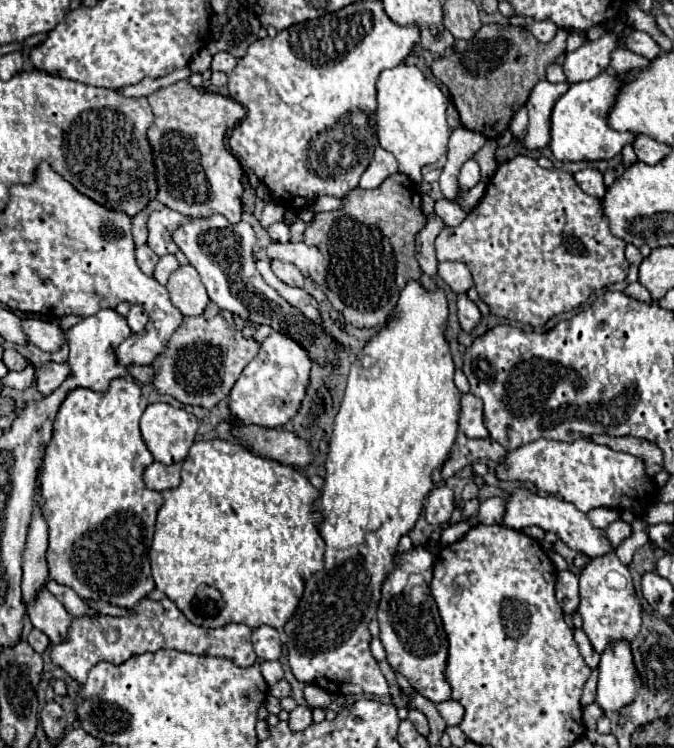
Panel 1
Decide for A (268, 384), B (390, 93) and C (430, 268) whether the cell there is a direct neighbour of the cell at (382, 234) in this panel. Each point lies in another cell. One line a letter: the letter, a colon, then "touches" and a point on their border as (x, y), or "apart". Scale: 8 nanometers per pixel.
A: apart
B: touches (408, 177)
C: touches (415, 245)

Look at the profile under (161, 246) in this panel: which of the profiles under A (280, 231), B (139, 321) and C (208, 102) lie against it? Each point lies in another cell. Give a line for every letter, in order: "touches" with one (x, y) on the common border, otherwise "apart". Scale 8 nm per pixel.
A: apart
B: apart
C: touches (178, 211)

